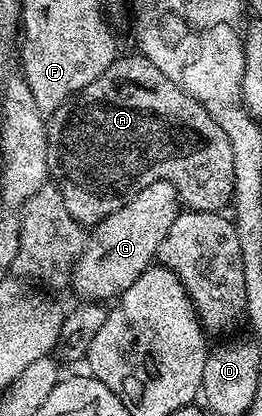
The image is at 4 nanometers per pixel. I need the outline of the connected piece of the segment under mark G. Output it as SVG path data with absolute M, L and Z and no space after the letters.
M170 181L148 183L120 211L112 211L103 221L93 226L84 251L74 265L72 289L86 303L110 303L122 296L144 270L155 264L160 243L176 223L180 202L176 187Z

